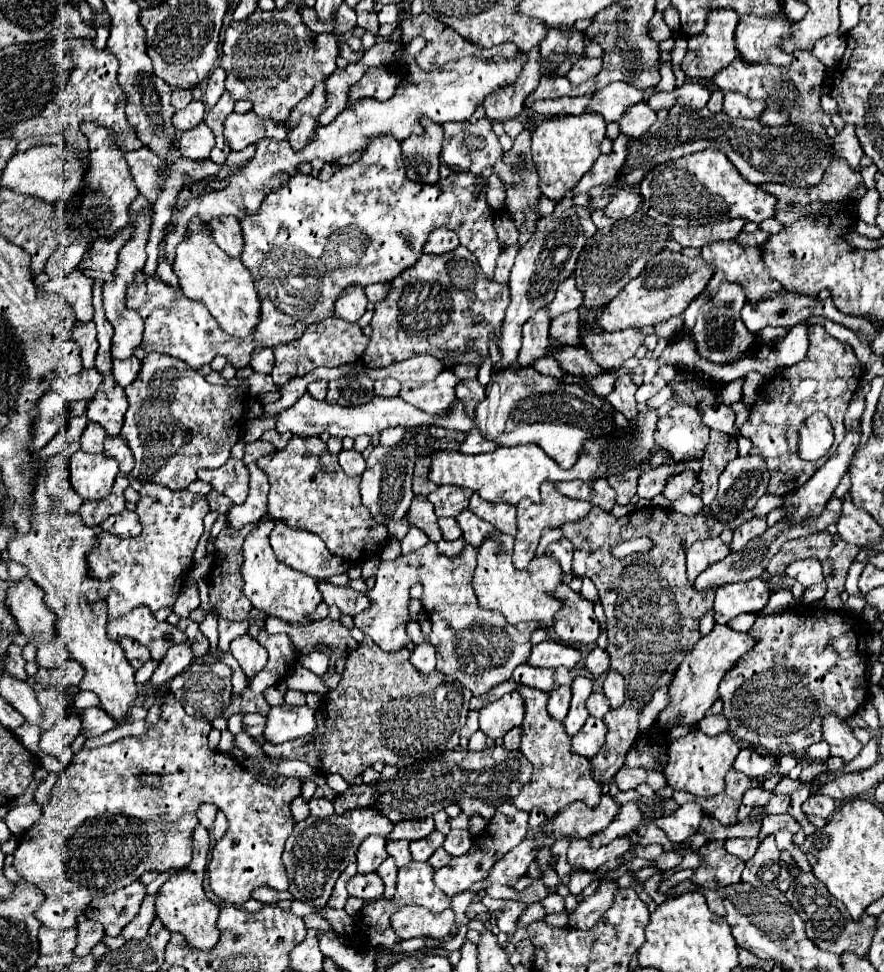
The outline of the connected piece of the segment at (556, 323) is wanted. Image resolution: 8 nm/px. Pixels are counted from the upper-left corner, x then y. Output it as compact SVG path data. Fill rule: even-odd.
M579 310L567 312L563 316L557 316L555 320L551 320L551 330L549 330L549 338L561 344L569 344L569 346L579 346Z

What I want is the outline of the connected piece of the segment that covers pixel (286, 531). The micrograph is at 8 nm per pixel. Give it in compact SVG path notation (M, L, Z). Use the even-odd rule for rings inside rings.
M281 520L275 522L271 546L279 560L283 560L287 566L317 580L325 580L333 574L345 574L343 558L331 556L319 536L305 530L293 530Z

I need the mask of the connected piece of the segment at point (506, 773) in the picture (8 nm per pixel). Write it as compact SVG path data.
M491 746L481 752L453 750L443 752L443 768L441 758L431 758L411 768L385 766L375 788L367 784L351 786L351 790L343 792L337 800L333 800L333 806L337 814L353 808L375 808L393 824L397 824L401 820L417 820L431 816L449 804L459 804L469 818L481 816L485 820L491 820L495 810L509 798L517 796L521 786L529 780L531 764L519 750L507 752L503 746Z

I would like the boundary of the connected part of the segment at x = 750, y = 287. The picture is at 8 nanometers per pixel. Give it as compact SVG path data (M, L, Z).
M737 240L715 242L715 244L707 244L701 248L701 258L715 266L715 274L701 296L705 302L711 300L711 296L715 296L721 282L735 282L735 284L743 286L747 302L759 302L771 292L783 292L783 286L769 276L767 266L763 264L763 252L759 246L741 246Z

